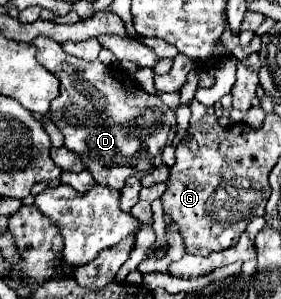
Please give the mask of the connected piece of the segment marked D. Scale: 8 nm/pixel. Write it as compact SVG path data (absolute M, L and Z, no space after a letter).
M36 37L34 45L40 65L60 81L60 95L52 101L50 119L62 131L66 149L78 153L96 183L120 191L128 177L142 177L162 163L162 149L176 137L174 109L164 105L160 97L140 89L122 69L106 67L98 59L88 63L72 57L48 37Z

